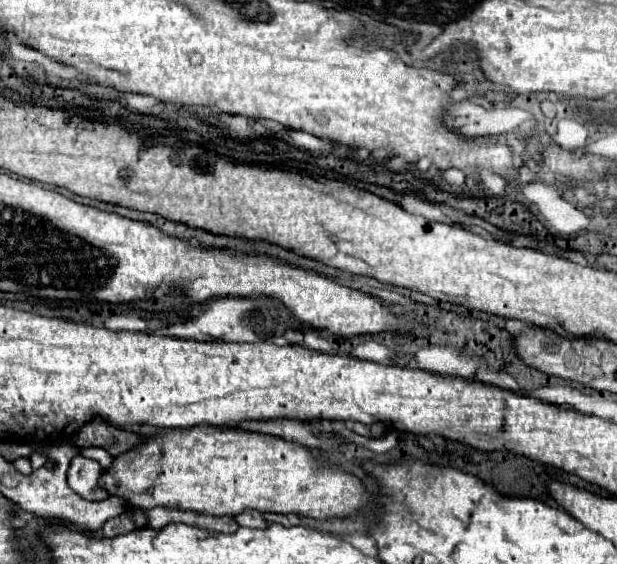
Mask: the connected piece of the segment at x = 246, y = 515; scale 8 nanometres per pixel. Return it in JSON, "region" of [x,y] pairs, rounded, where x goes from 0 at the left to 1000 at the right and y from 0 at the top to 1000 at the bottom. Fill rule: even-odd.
{"region":[[[400,904],[391,908],[387,915],[381,915],[387,933],[400,933],[400,936],[433,936],[433,922],[426,918],[426,911],[420,904]]]}

